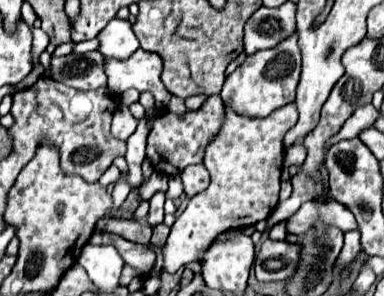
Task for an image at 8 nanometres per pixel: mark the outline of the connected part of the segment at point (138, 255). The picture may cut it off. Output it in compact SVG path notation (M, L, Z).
M95 231L89 239L91 245L99 245L99 243L115 243L115 247L119 249L119 253L123 255L123 261L139 271L143 271L143 279L155 277L161 273L163 269L163 251L161 247L153 247L153 245L139 245L133 243L117 233L99 233Z

